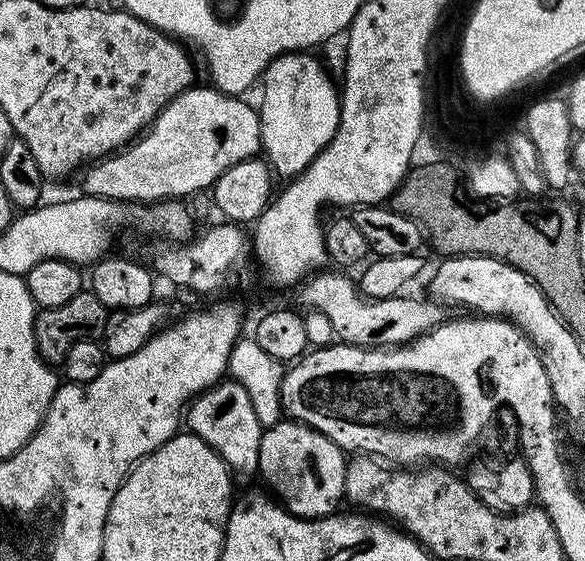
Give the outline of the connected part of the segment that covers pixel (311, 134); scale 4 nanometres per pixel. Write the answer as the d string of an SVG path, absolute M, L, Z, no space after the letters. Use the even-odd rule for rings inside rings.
M289 52L287 54L281 54L279 58L276 58L271 62L270 65L264 70L262 75L262 86L264 82L264 99L258 102L258 113L260 116L260 131L263 137L266 137L264 142L265 151L272 155L271 161L277 168L284 168L292 176L295 174L303 173L304 169L309 166L317 154L325 148L326 145L330 144L332 138L335 136L340 126L340 110L341 110L341 91L332 83L332 78L328 75L328 70L315 58L315 53L312 52Z

